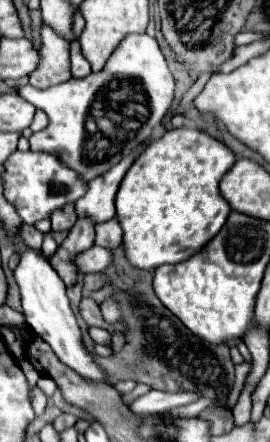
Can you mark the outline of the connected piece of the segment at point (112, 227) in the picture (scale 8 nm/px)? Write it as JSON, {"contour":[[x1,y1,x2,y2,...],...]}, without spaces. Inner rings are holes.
{"contour":[[115,218,109,222,97,224,95,230,97,230,97,236,95,236,97,246,103,246,103,248,119,248,121,246,123,230]]}

